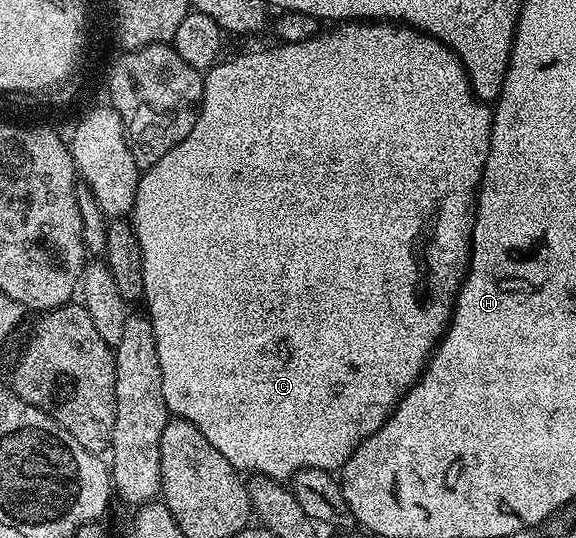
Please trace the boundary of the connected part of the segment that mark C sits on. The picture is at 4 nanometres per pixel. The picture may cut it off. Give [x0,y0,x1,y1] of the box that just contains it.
[131,20,493,480]

